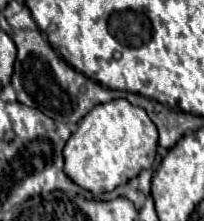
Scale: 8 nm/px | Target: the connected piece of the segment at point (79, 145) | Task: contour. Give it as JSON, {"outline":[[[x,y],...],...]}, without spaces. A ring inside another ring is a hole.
{"outline":[[[114,99],[110,103],[104,105],[96,105],[80,123],[78,123],[78,131],[72,133],[72,137],[68,139],[66,147],[64,147],[64,173],[82,189],[88,189],[92,193],[106,193],[106,191],[114,191],[118,185],[128,183],[132,177],[138,177],[138,173],[142,169],[150,169],[156,157],[156,147],[158,147],[158,133],[156,133],[156,125],[152,123],[152,119],[146,115],[146,111],[142,107],[134,107],[130,105],[126,99]]]}

